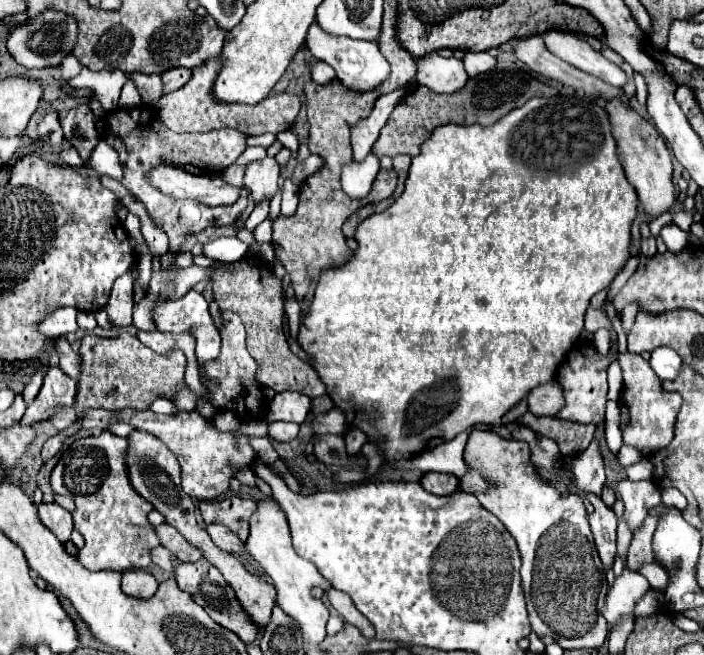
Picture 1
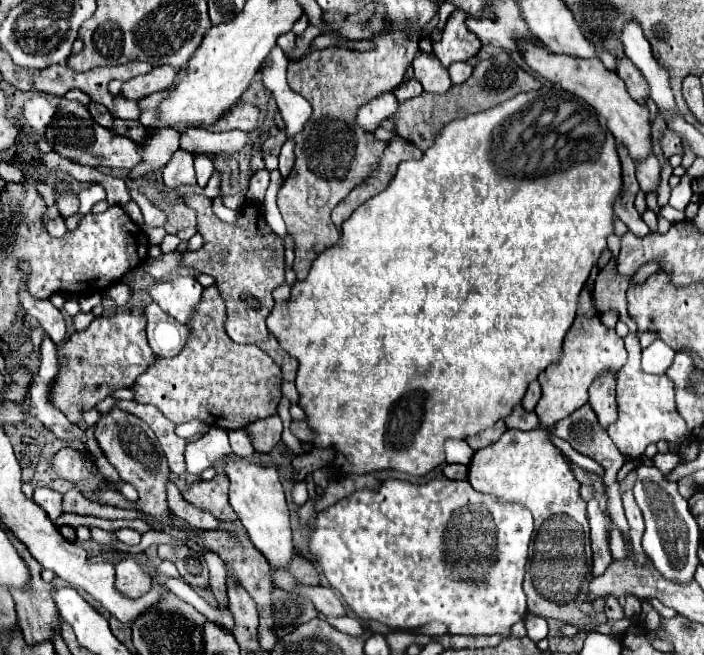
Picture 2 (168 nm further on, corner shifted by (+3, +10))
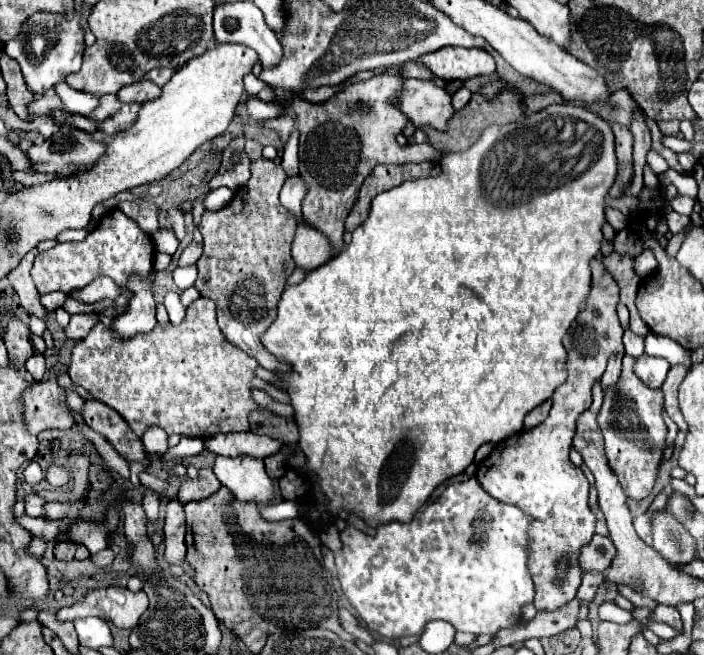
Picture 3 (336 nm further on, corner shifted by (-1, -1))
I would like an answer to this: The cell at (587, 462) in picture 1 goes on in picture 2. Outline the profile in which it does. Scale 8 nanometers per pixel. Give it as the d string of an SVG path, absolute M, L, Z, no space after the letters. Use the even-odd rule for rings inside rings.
M608 371L592 383L590 389L590 405L598 415L602 427L608 427L616 421L616 373Z

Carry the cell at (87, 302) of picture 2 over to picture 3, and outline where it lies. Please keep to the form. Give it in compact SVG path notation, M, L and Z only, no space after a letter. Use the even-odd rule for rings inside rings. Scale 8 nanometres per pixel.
M198 298L190 304L180 326L158 326L148 334L134 336L132 340L116 340L108 326L96 322L84 340L72 350L70 378L94 394L96 400L114 408L130 428L142 436L148 424L162 426L170 436L196 436L212 438L216 434L230 434L250 430L248 416L254 410L266 410L252 398L250 380L256 376L260 364L242 350L228 344L216 324L216 304L210 298Z

